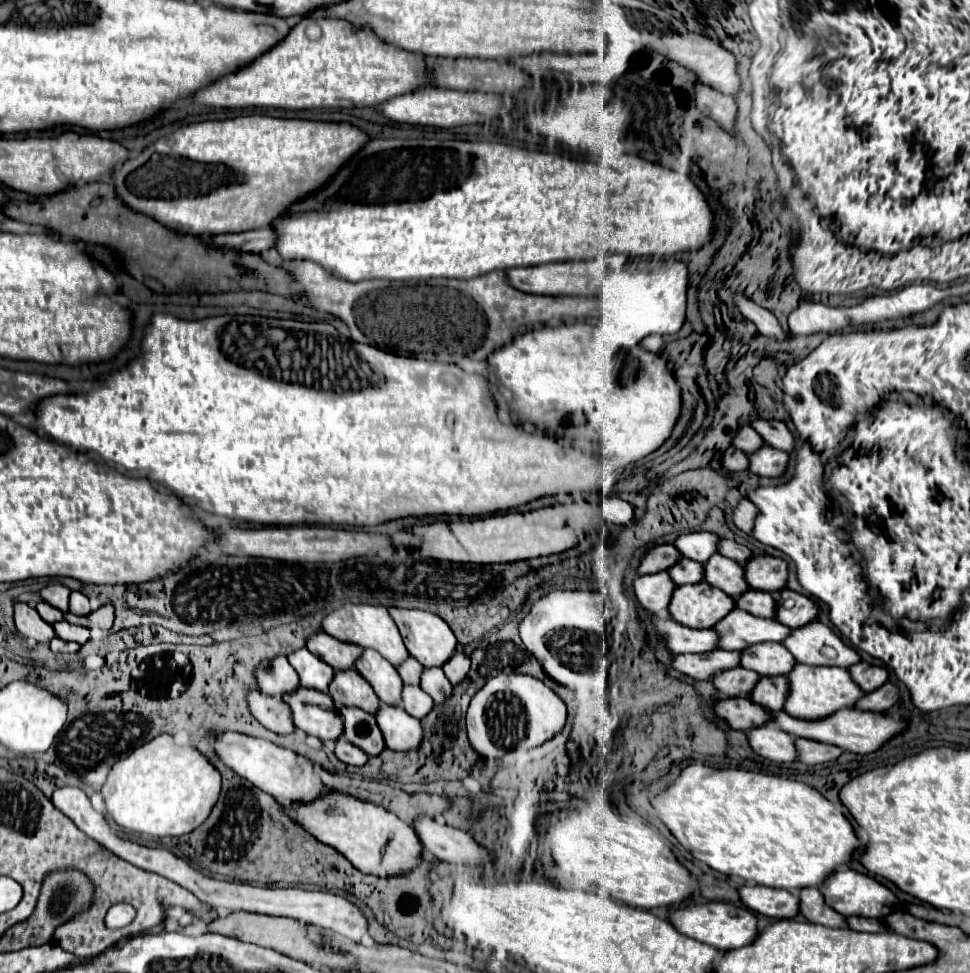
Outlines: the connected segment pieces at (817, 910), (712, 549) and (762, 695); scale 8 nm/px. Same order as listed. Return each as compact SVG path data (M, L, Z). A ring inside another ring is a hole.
M801 888L795 892L799 898L799 914L811 922L827 928L845 928L845 916L831 910L817 888Z
M687 532L677 536L671 544L681 550L681 558L693 558L695 562L707 562L717 552L717 536L711 532Z
M761 676L757 686L749 692L751 702L765 706L769 712L781 710L783 700L787 696L787 680L783 676Z

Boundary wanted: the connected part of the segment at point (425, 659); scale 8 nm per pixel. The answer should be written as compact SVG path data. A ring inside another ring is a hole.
M387 608L393 622L397 624L403 642L413 658L423 666L443 666L455 652L457 640L437 614L427 610L405 610L405 608Z

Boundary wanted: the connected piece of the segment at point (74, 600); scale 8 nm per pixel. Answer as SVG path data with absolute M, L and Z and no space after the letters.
M71 592L71 598L69 598L69 612L77 614L77 616L91 614L91 608L89 608L89 600L87 600L87 596L81 594L81 592Z

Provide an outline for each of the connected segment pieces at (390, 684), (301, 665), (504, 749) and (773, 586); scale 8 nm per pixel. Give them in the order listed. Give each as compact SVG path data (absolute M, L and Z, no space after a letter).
M365 648L361 658L355 662L357 672L373 686L377 698L385 704L397 706L401 704L401 678L391 662L385 662L377 650Z
M307 648L293 650L293 654L289 654L287 658L289 658L289 664L295 668L295 672L299 674L301 686L323 690L323 692L327 690L333 678L333 668L329 664L321 662L321 658L311 654Z
M499 674L471 698L467 732L471 746L481 756L503 758L509 750L517 750L517 746L531 750L551 740L563 728L565 718L565 702L541 680L525 674Z
M753 556L743 564L745 582L753 590L777 592L785 588L787 580L787 564L779 558L771 556Z

